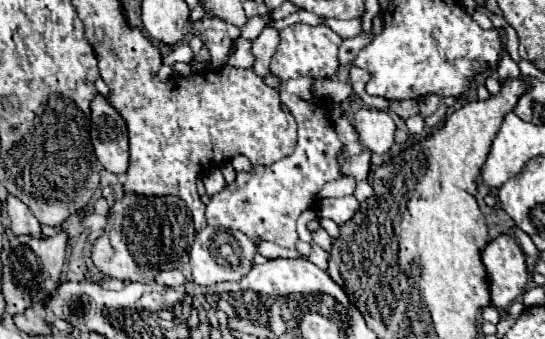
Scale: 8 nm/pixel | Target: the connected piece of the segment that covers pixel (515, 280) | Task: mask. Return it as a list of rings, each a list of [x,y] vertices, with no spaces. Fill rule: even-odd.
[[[504,231],[484,247],[482,263],[490,277],[492,303],[498,307],[498,313],[504,315],[510,303],[524,293],[528,283],[526,255],[522,253],[516,237]]]

